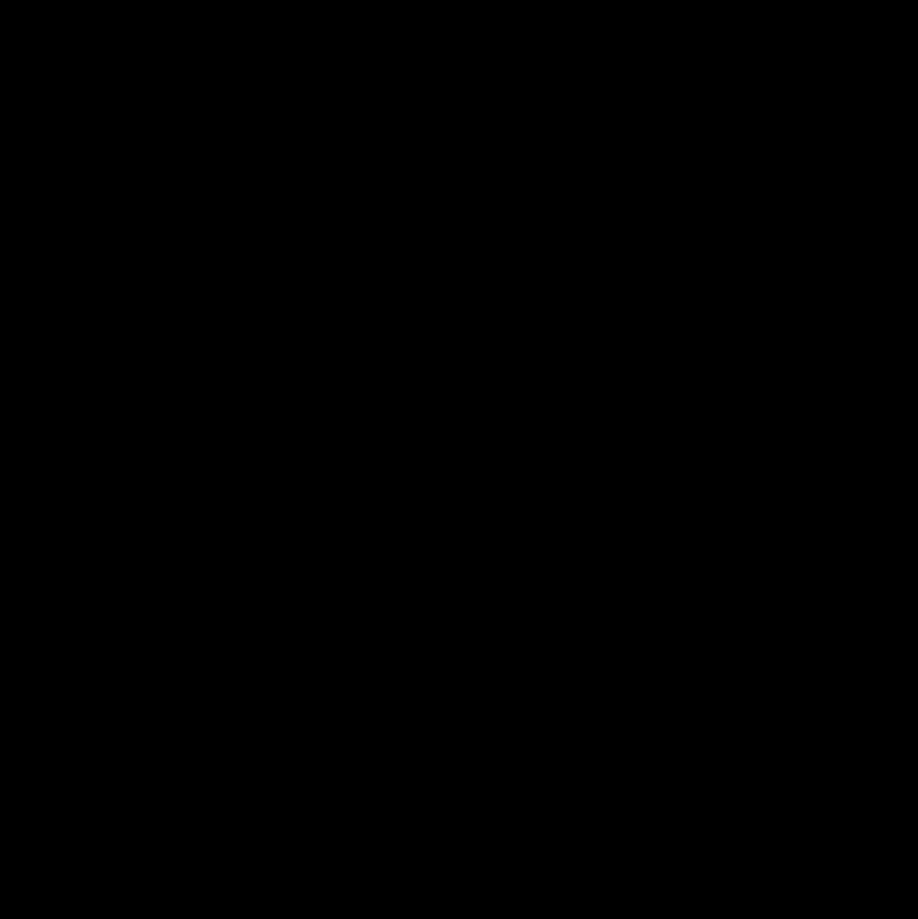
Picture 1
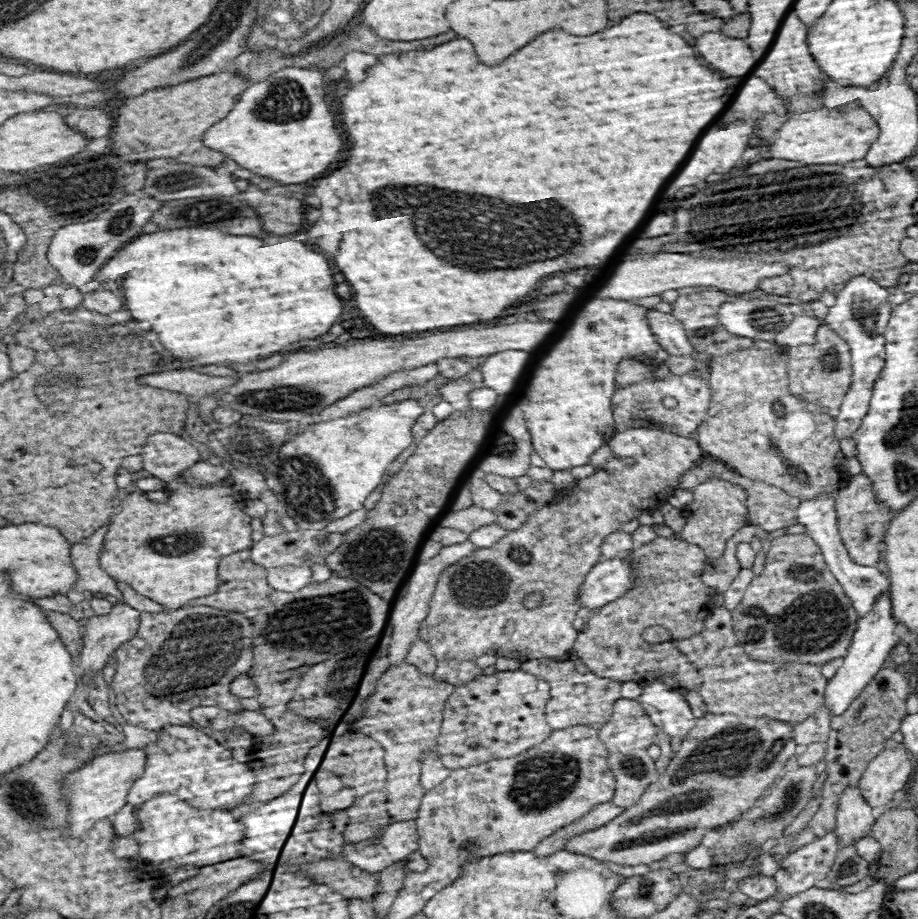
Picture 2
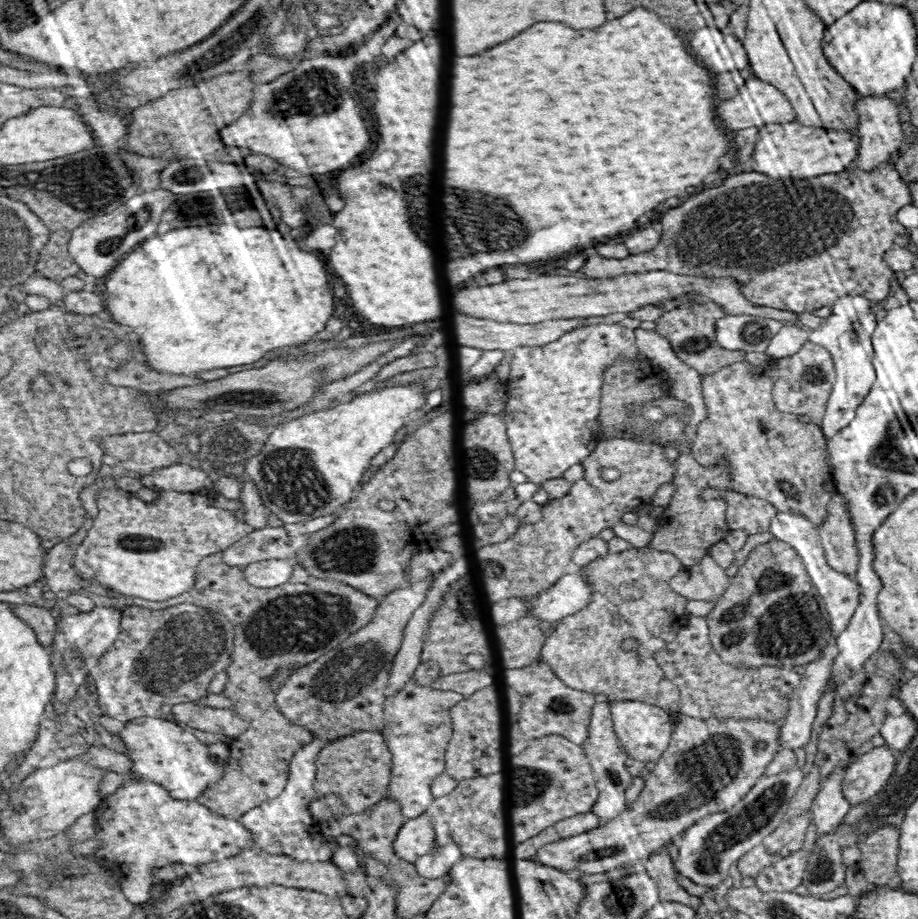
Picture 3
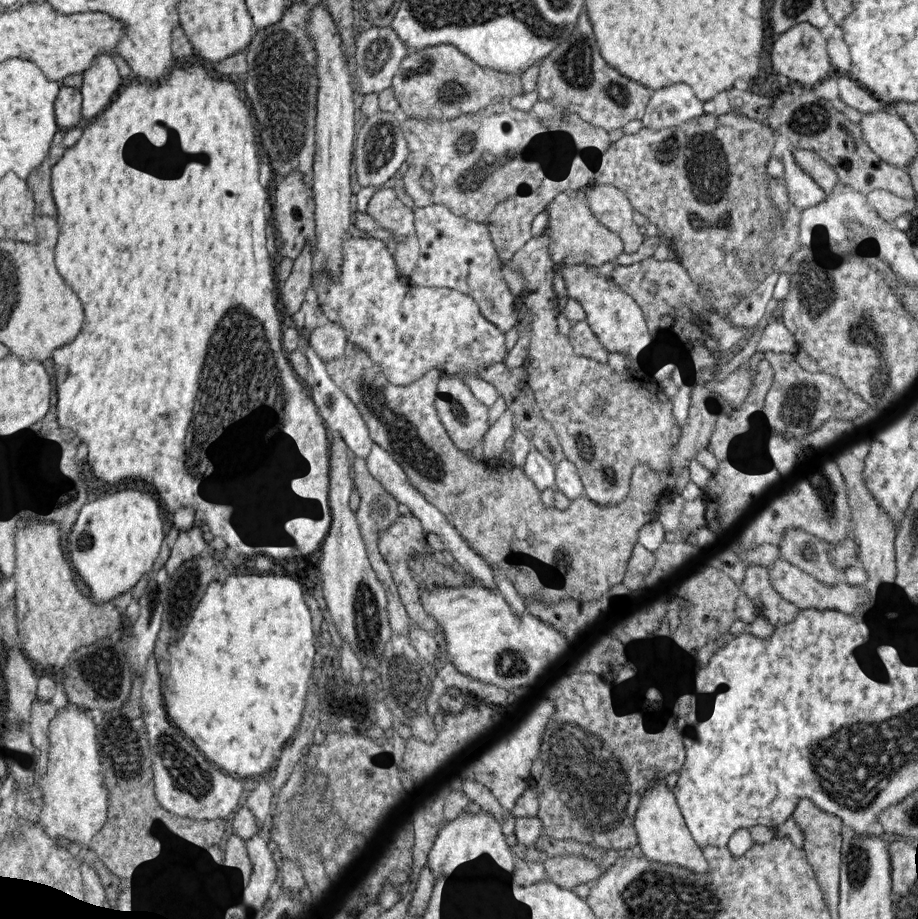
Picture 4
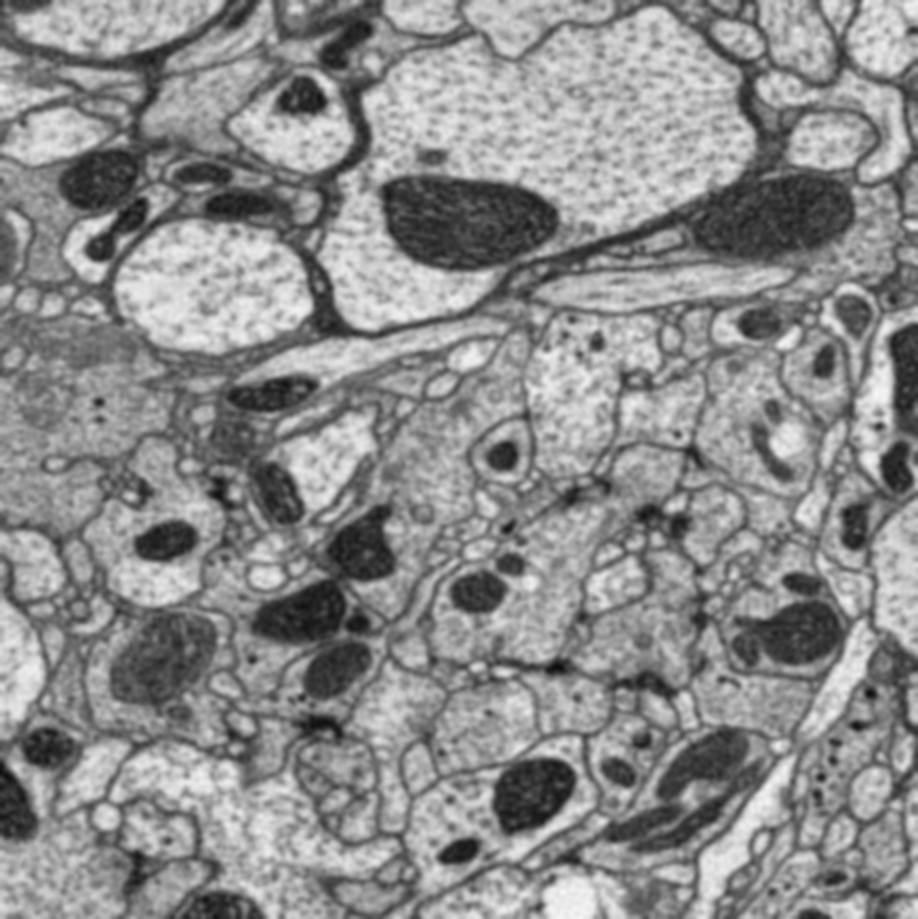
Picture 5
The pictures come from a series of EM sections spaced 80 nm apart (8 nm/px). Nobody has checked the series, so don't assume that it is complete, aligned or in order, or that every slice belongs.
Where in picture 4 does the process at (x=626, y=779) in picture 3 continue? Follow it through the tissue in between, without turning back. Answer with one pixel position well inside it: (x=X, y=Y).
(x=800, y=400)

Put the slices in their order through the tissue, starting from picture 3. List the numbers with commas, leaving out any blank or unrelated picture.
3, 2, 5, 4

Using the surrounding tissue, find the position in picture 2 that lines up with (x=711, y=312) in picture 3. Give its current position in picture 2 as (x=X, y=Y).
(x=721, y=299)

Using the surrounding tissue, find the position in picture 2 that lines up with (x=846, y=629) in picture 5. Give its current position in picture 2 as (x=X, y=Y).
(x=858, y=623)

